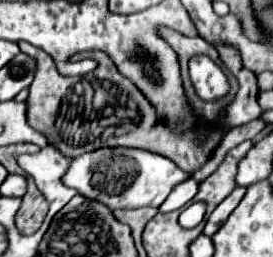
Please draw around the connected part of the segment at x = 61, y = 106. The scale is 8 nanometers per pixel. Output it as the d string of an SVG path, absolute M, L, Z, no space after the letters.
M20 41L18 45L22 52L38 59L38 71L26 99L28 123L32 129L38 129L64 157L74 159L100 147L132 147L158 153L170 161L176 161L182 171L194 173L220 141L220 135L216 133L204 145L196 143L192 133L186 133L180 139L168 133L168 129L156 119L156 113L144 95L136 89L136 85L132 85L132 81L118 73L116 65L112 65L112 59L106 53L76 53L72 61L94 59L98 61L98 67L82 77L64 77L56 71L52 57L48 57L42 49L26 41Z

